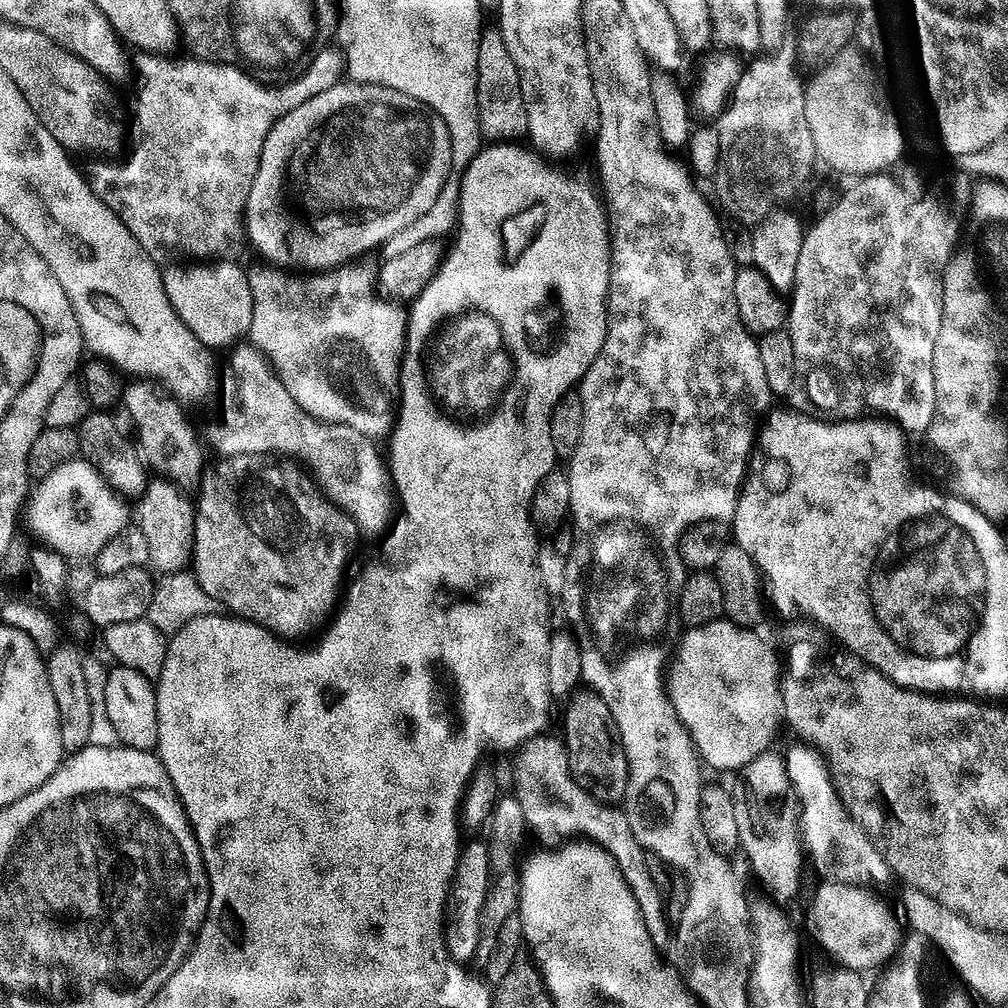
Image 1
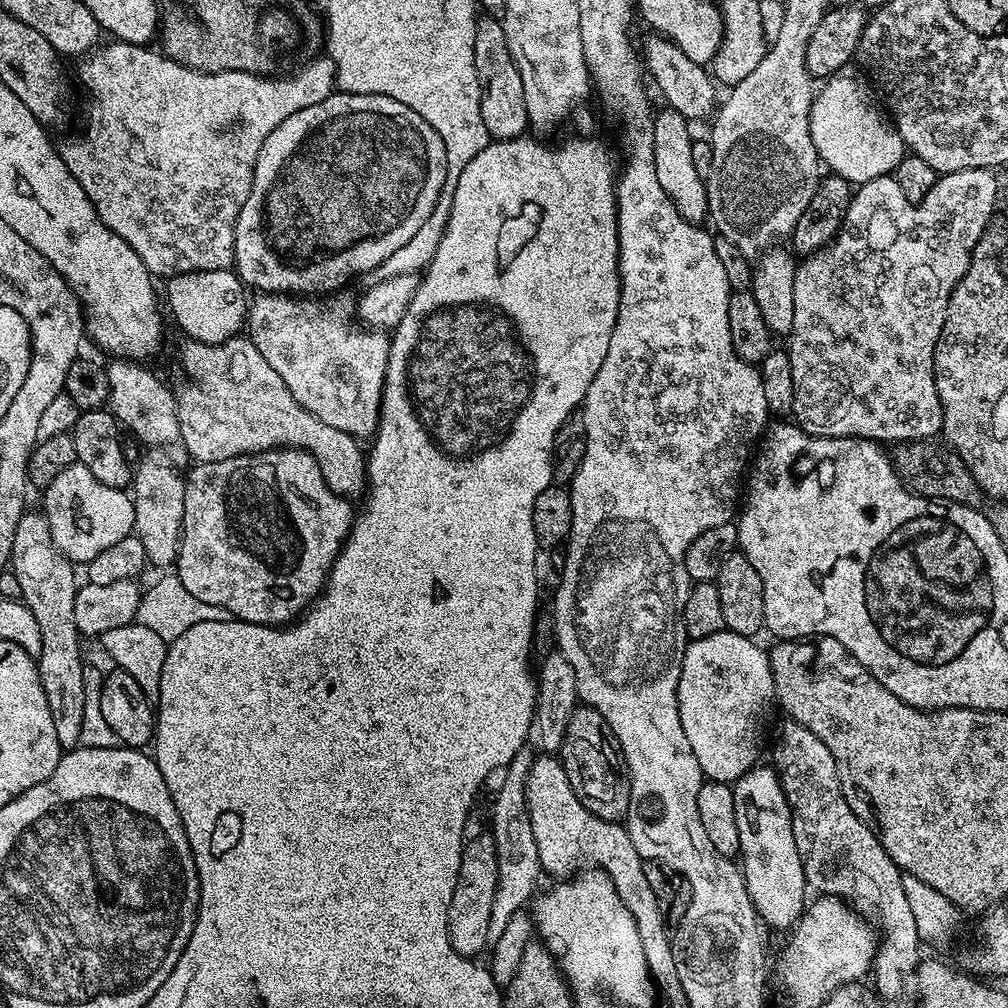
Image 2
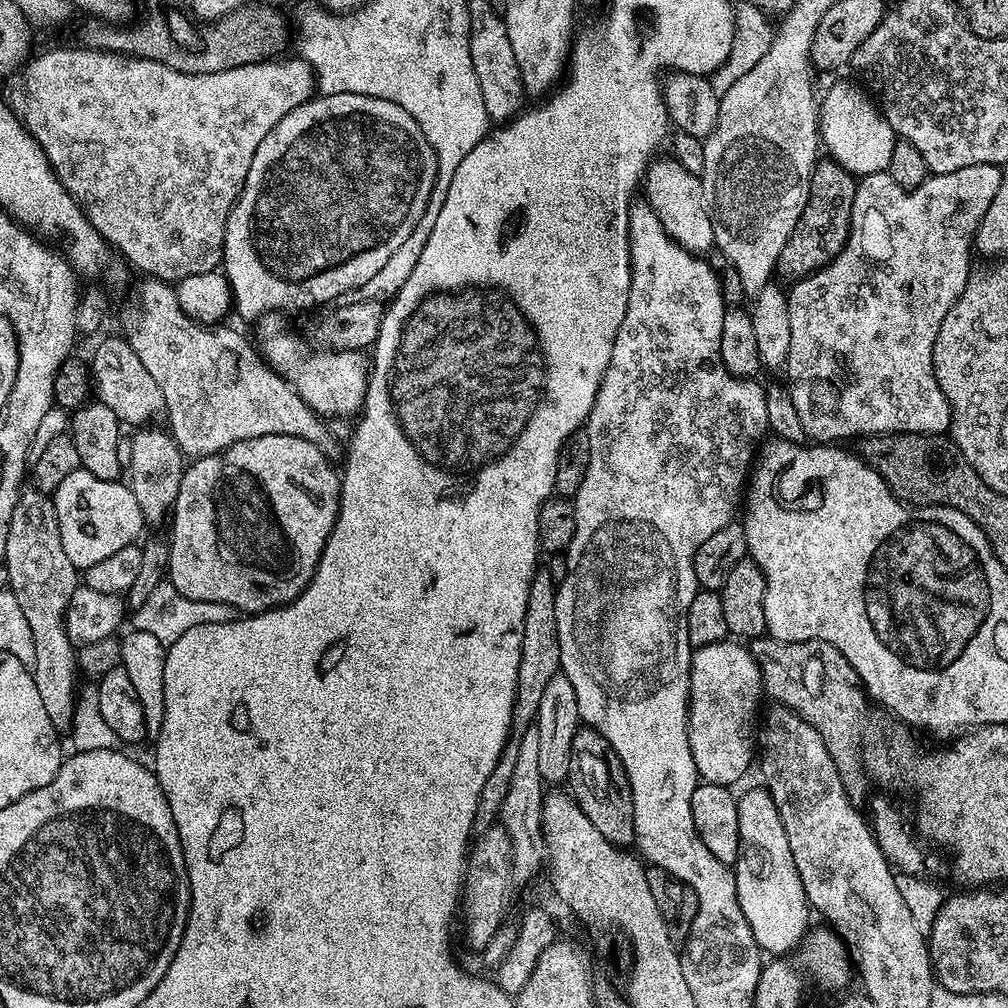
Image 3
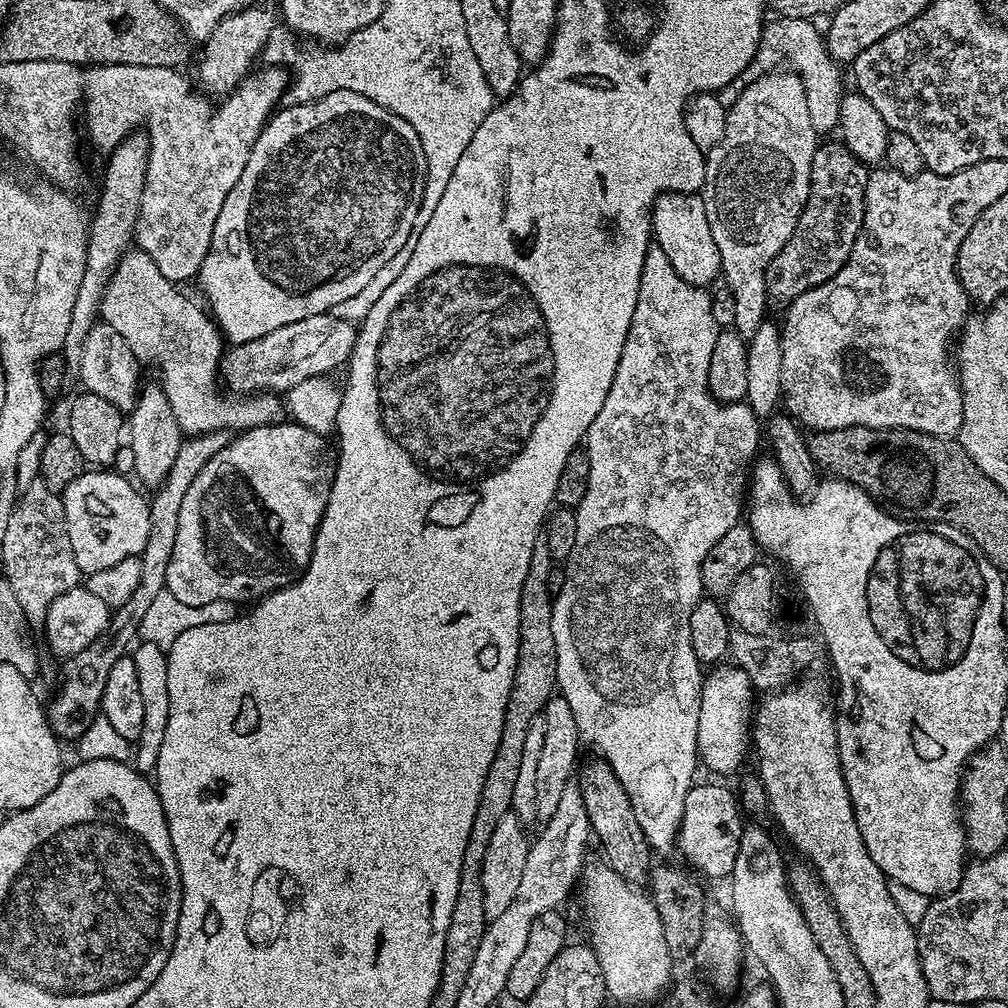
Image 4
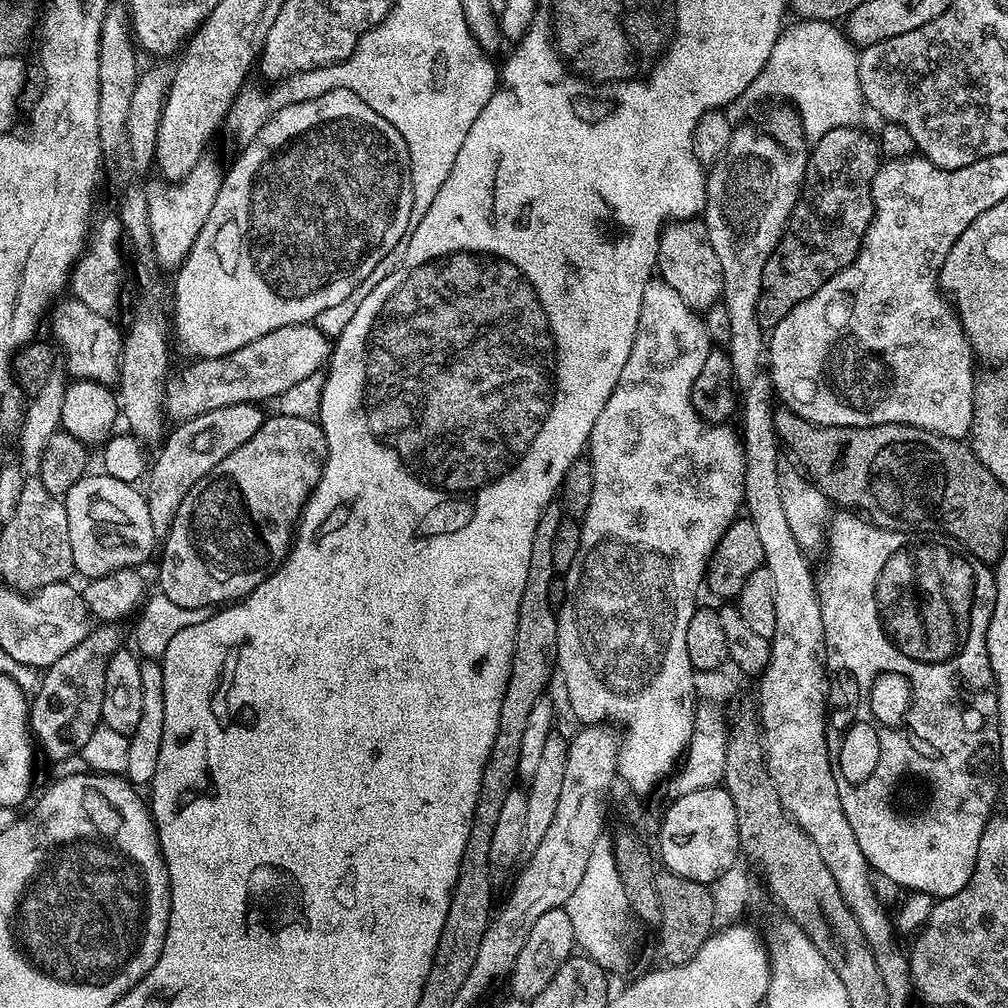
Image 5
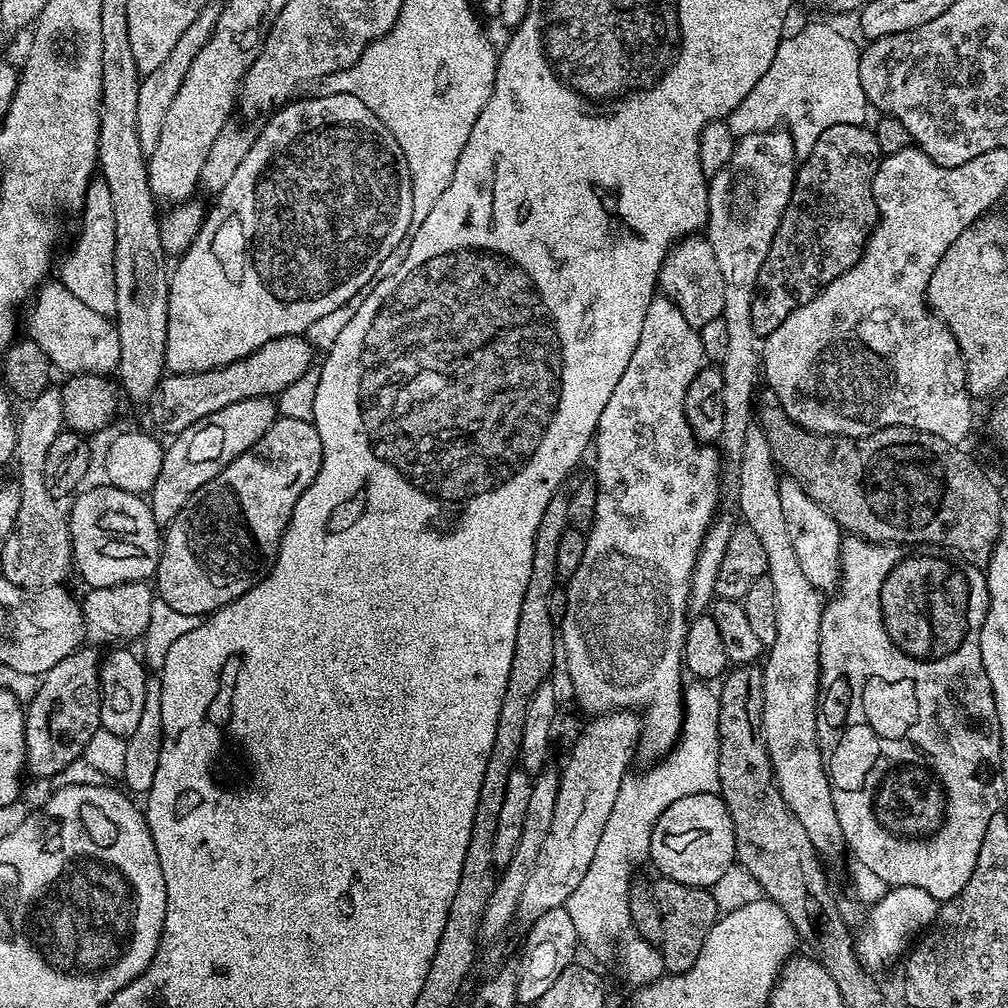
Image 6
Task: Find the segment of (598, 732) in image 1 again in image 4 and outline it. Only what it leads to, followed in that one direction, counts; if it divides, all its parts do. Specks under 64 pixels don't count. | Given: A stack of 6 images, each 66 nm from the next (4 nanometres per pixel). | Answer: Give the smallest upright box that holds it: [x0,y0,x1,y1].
[578,762,654,886]

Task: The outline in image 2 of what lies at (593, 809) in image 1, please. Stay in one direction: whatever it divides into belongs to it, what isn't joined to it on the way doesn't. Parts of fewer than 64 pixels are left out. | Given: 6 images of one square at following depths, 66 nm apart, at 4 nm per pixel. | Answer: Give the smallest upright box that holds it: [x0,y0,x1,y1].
[524,754,682,1001]

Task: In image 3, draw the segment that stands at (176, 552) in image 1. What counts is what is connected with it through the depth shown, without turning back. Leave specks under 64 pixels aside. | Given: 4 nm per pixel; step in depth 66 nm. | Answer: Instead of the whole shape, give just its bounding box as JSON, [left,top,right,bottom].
[126,426,186,525]

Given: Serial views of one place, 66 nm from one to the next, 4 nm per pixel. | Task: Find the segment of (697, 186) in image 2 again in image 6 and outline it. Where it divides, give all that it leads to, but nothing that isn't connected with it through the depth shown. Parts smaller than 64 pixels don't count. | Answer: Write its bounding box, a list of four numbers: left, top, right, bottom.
[657,237,725,328]

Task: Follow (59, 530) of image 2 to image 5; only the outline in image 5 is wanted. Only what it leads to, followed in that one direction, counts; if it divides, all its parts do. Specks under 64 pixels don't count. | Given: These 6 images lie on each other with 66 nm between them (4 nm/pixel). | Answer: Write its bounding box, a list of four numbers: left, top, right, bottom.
[63,474,158,578]

